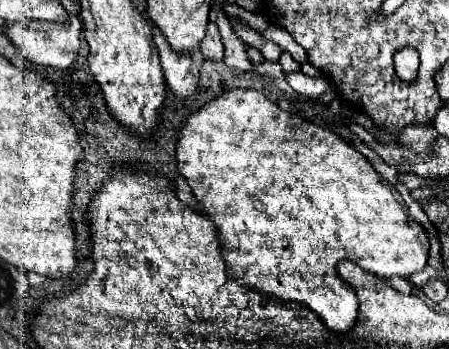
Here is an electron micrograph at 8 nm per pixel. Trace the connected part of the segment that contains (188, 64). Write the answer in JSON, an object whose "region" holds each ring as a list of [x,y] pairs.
{"region":[[[156,27],[152,31],[152,35],[154,35],[154,41],[156,41],[158,51],[160,51],[160,63],[162,63],[162,69],[164,69],[166,83],[168,83],[170,91],[176,97],[194,95],[196,87],[198,87],[198,79],[200,79],[198,67],[192,63],[192,59],[188,55],[176,55],[168,47],[166,39],[160,35],[160,31]]]}

